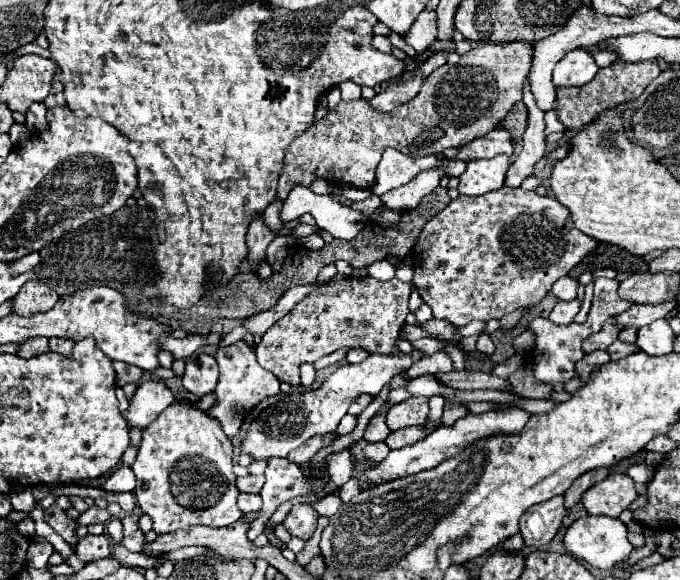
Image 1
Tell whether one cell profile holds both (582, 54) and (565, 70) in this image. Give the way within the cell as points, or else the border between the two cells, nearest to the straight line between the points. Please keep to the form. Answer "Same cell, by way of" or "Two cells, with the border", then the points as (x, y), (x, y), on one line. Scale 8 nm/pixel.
Same cell, by way of (573, 69)

